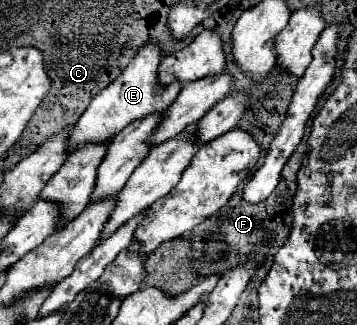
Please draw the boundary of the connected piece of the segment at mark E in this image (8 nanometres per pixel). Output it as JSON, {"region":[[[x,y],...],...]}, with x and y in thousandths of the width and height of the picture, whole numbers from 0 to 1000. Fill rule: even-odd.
{"region":[[[417,129],[395,142],[389,166],[373,178],[373,191],[339,222],[328,246],[317,246],[294,277],[283,277],[249,320],[249,332],[232,345],[221,375],[204,388],[193,425],[188,425],[188,468],[204,468],[244,443],[305,443],[328,406],[339,406],[350,388],[361,388],[384,363],[406,363],[429,351],[429,338],[462,338],[507,277],[507,258],[490,252],[479,265],[445,265],[440,258],[440,209],[451,191],[451,154],[440,135]]]}

